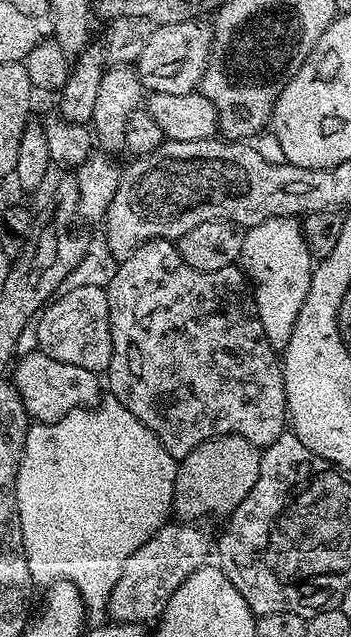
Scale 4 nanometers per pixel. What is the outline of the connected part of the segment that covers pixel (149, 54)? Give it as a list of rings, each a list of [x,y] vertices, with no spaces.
[[[203,19],[174,22],[174,26],[161,24],[153,27],[150,42],[142,50],[139,60],[134,67],[140,76],[140,81],[149,93],[186,94],[197,91],[200,80],[212,57],[212,41],[214,33],[211,23]]]

